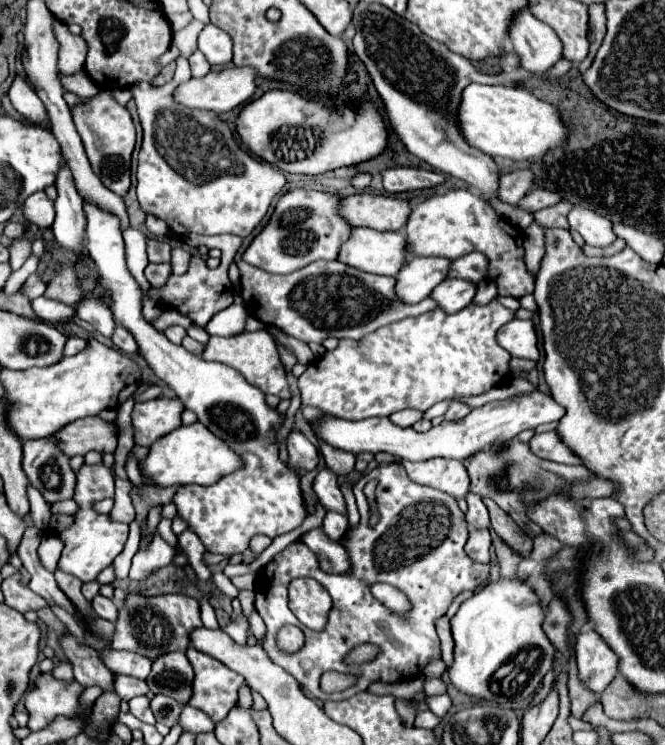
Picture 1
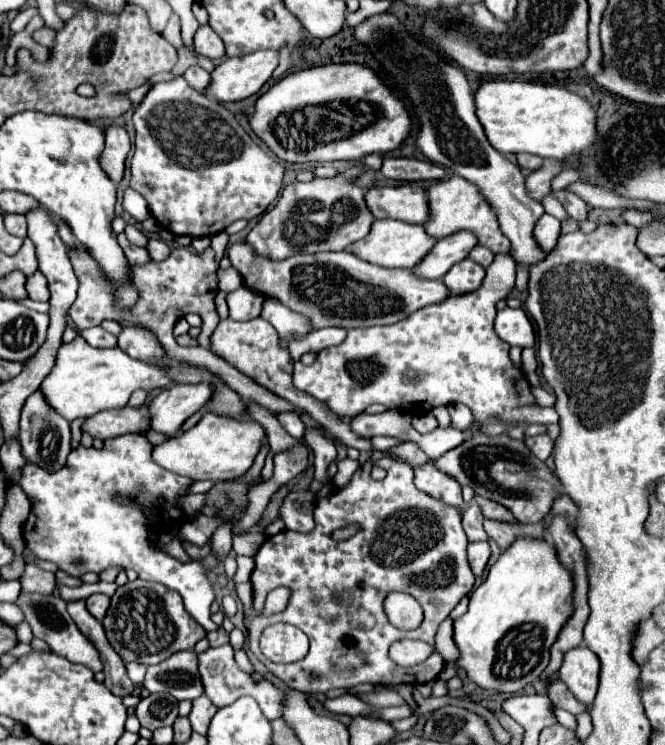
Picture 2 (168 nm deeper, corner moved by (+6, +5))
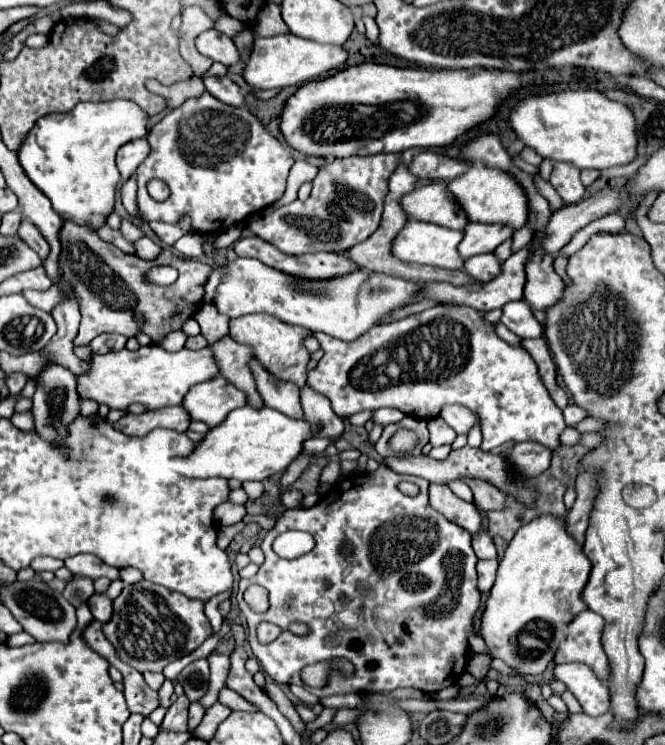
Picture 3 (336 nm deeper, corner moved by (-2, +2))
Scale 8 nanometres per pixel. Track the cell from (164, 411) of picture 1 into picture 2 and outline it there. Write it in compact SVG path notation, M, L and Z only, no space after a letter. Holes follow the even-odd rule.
M209 383L173 385L161 391L151 403L145 405L149 411L149 429L169 437L177 435L183 421L199 411L209 397Z

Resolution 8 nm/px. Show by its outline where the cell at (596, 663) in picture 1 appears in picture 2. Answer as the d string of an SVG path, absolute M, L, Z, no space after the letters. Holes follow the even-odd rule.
M579 645L565 653L563 665L559 669L559 679L571 689L571 693L581 703L589 707L597 695L599 669L599 657L593 651L589 651L589 647Z

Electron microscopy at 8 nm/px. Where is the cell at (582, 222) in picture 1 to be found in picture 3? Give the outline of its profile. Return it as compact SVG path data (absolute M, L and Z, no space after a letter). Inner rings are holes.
M555 162L549 182L567 204L577 204L583 198L585 186L579 180L579 170L569 162Z

